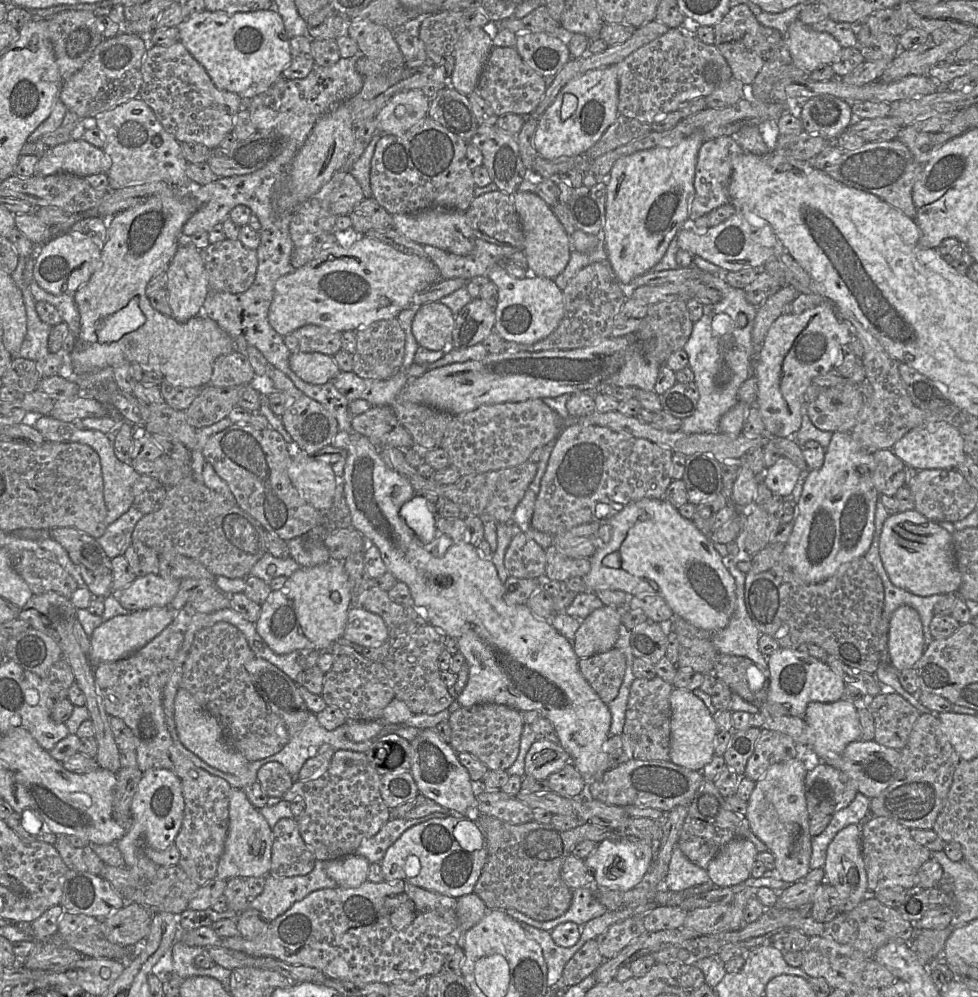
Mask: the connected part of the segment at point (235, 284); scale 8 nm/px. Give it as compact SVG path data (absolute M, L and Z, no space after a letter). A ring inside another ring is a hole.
M225 239L199 251L210 290L239 294L245 292L254 282L258 266L256 250L245 247L238 239Z

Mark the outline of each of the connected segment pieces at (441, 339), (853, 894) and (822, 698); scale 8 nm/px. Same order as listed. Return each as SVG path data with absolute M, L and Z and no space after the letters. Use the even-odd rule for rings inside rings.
M430 302L417 308L412 321L412 334L417 344L430 351L448 351L455 315L440 302Z
M850 824L835 835L828 845L823 870L825 881L843 898L859 903L868 896L860 824Z
M780 648L767 657L769 668L769 686L767 699L772 705L777 705L786 711L786 714L803 718L806 708L811 702L832 703L843 699L844 687L846 683L834 673L831 668L819 659L797 649Z

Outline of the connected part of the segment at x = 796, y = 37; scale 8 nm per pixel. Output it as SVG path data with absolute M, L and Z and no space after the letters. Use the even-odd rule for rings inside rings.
M799 19L789 25L787 45L792 64L806 71L813 71L833 63L842 50L832 35L815 31Z

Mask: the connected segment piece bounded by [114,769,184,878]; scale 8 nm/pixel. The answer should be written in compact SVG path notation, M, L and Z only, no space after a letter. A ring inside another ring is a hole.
M167 769L143 772L131 802L131 815L126 834L114 844L120 850L125 866L131 871L138 871L140 876L153 878L158 866L145 855L144 848L162 851L174 844L184 816L184 799L178 777Z

